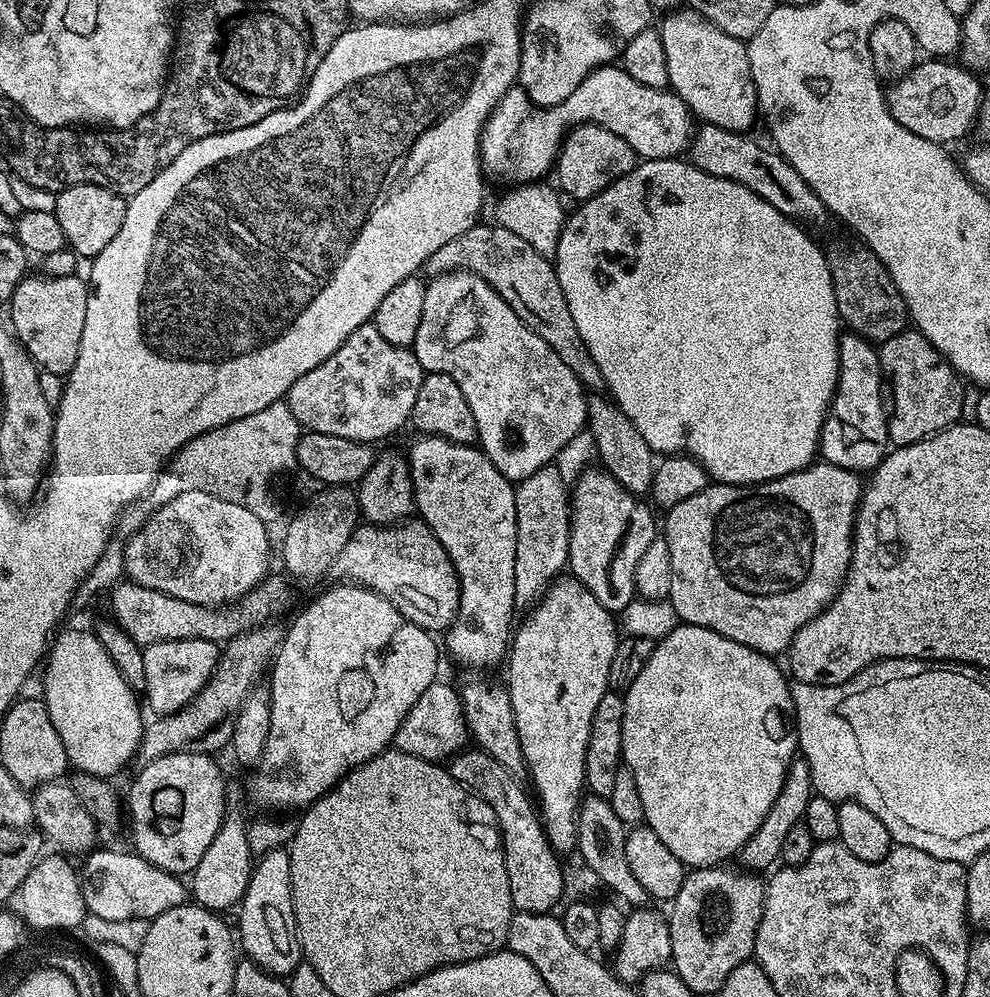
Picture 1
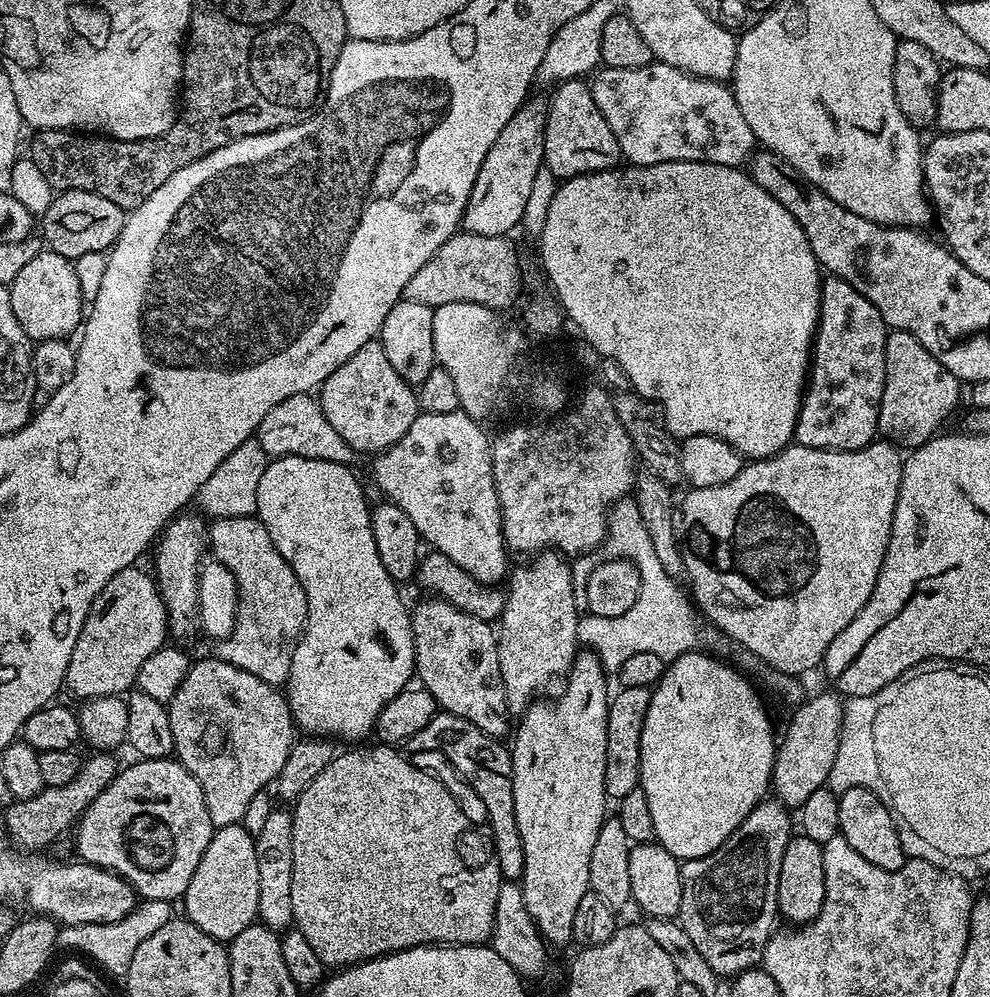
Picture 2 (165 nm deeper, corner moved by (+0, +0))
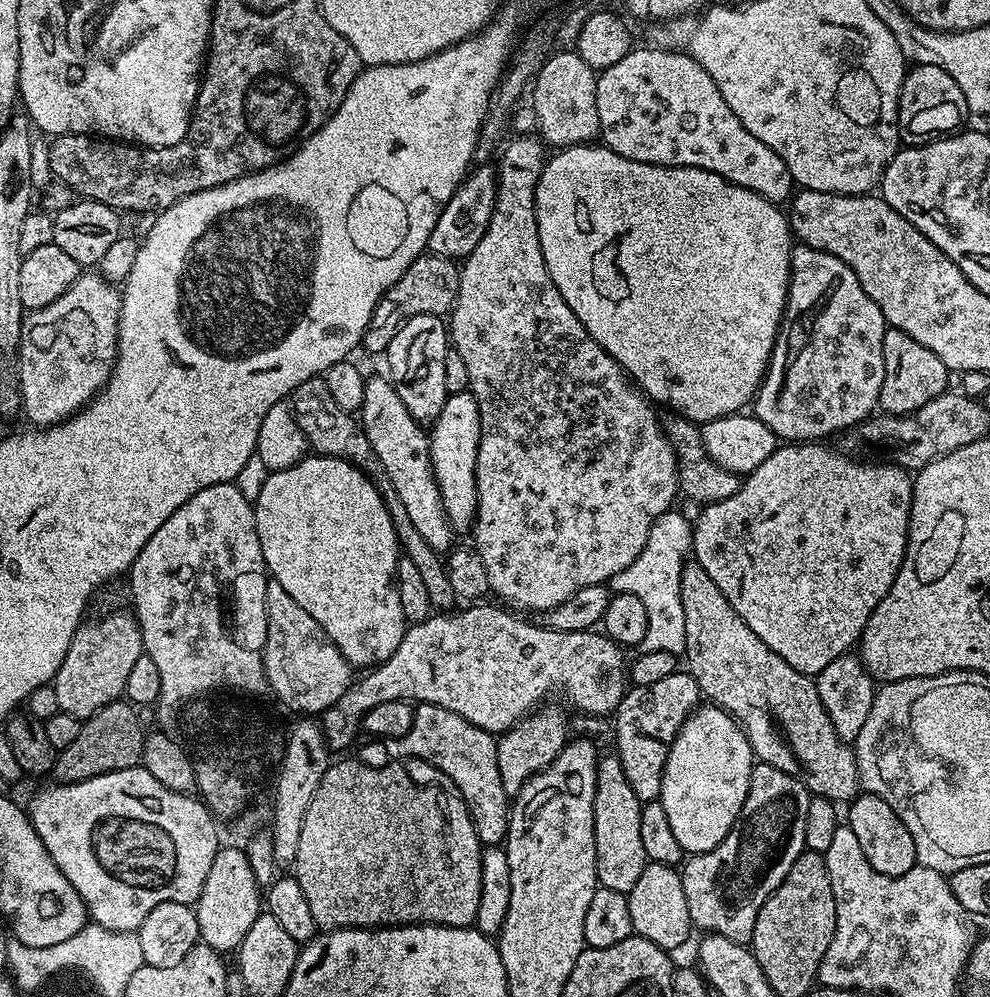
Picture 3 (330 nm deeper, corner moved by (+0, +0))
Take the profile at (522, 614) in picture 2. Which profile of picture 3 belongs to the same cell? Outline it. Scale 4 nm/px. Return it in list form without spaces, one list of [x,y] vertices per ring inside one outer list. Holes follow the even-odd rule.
[[[541,707],[525,716],[497,739],[498,774],[502,778],[502,786],[509,794],[520,792],[530,777],[541,772],[546,766],[550,766],[550,762],[554,762],[554,758],[570,739],[568,720],[564,717],[563,710],[548,707]]]

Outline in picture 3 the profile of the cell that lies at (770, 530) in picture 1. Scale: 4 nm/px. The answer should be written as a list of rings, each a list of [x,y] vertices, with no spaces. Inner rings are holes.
[[[820,442],[781,443],[774,450],[774,454],[770,454],[770,458],[766,458],[766,462],[758,466],[758,470],[749,472],[741,479],[740,488],[734,494],[730,494],[730,498],[722,498],[722,502],[703,505],[700,516],[692,526],[691,555],[695,563],[700,564],[702,570],[710,574],[710,578],[714,578],[714,586],[718,586],[726,602],[734,606],[734,610],[740,615],[741,623],[750,626],[750,630],[754,630],[754,634],[758,634],[758,638],[762,638],[762,642],[766,642],[766,646],[770,646],[770,650],[774,650],[778,658],[790,662],[794,670],[811,677],[815,677],[817,672],[826,670],[826,666],[830,666],[834,658],[845,655],[851,649],[848,647],[851,644],[853,647],[859,641],[870,614],[876,609],[878,602],[886,598],[904,561],[908,545],[908,519],[912,509],[913,477],[909,469],[901,468],[895,462],[863,464],[862,461],[851,460],[840,452],[831,452],[830,449],[823,448],[824,446]]]

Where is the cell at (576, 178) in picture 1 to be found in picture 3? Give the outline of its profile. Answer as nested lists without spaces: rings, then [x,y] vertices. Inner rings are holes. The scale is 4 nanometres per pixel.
[[[562,50],[547,57],[530,85],[530,103],[536,111],[536,128],[545,145],[553,149],[593,143],[600,135],[596,77],[598,73],[574,50]]]

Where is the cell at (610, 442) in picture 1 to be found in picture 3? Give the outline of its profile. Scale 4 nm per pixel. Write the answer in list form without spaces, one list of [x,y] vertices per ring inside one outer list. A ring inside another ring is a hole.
[[[695,562],[685,563],[680,575],[678,612],[686,634],[683,655],[688,656],[687,671],[692,673],[701,693],[711,703],[726,710],[740,723],[752,747],[753,757],[759,763],[769,764],[798,778],[812,796],[824,796],[833,802],[851,801],[858,792],[854,780],[860,780],[856,753],[836,733],[836,727],[830,722],[830,714],[826,714],[826,706],[822,706],[822,698],[818,698],[815,679],[794,670],[790,662],[778,658],[778,654],[774,654],[774,650],[770,650],[770,646],[766,646],[766,642],[762,642],[762,638],[758,638],[750,626],[742,624],[734,606],[730,606],[722,590],[714,586],[714,578],[710,578],[710,574],[706,574],[706,570]]]

